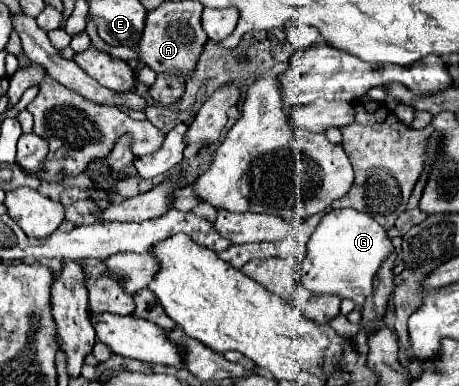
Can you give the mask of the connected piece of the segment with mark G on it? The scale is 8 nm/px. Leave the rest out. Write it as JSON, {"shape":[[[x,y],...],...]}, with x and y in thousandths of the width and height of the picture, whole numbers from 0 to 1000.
{"shape":[[[721,541],[682,598],[660,687],[634,707],[669,754],[686,764],[734,764],[765,775],[773,790],[813,759],[813,718],[830,681],[856,655],[843,598],[800,552],[773,541]]]}

